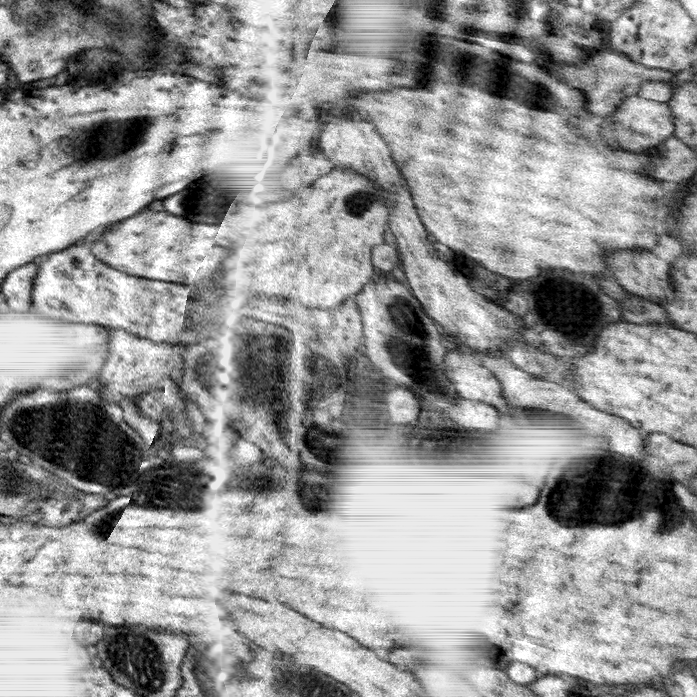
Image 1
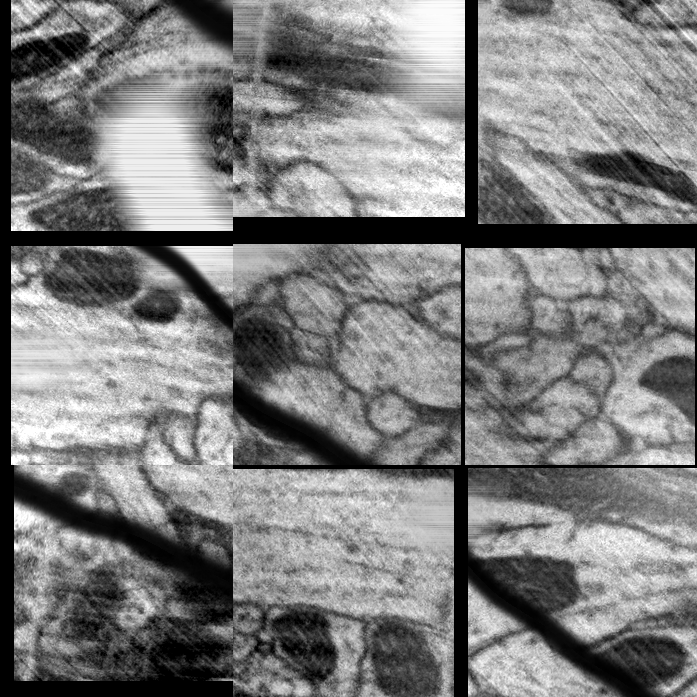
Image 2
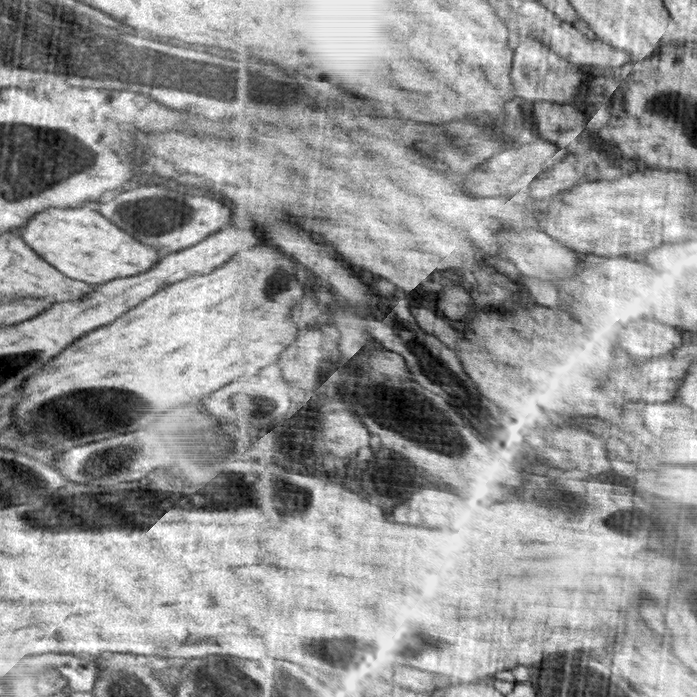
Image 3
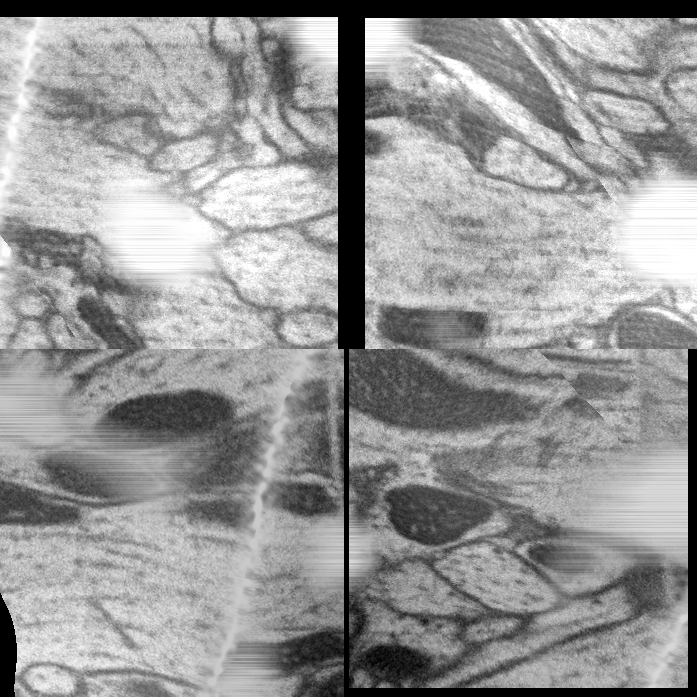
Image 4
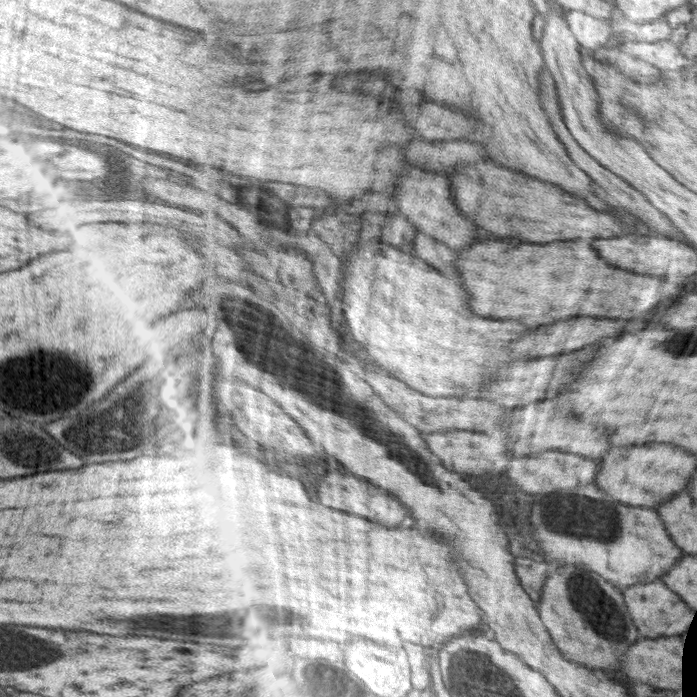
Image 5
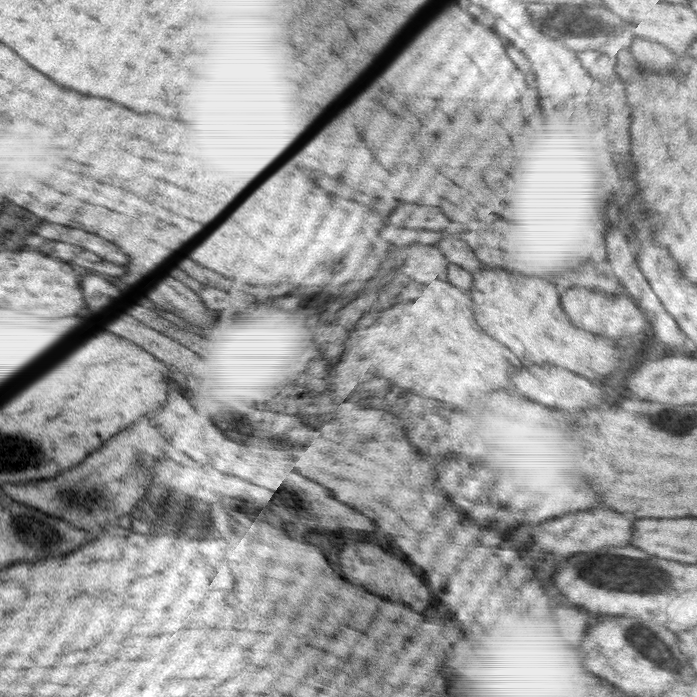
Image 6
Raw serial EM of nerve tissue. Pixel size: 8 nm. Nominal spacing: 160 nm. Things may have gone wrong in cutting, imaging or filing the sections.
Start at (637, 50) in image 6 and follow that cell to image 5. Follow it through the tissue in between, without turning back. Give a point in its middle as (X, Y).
(629, 65)

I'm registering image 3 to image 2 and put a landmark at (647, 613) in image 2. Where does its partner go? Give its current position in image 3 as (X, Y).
(167, 168)

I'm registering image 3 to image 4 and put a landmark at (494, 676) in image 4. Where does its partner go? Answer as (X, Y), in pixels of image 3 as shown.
(55, 347)

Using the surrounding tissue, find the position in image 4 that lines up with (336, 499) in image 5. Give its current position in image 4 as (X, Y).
(486, 165)

